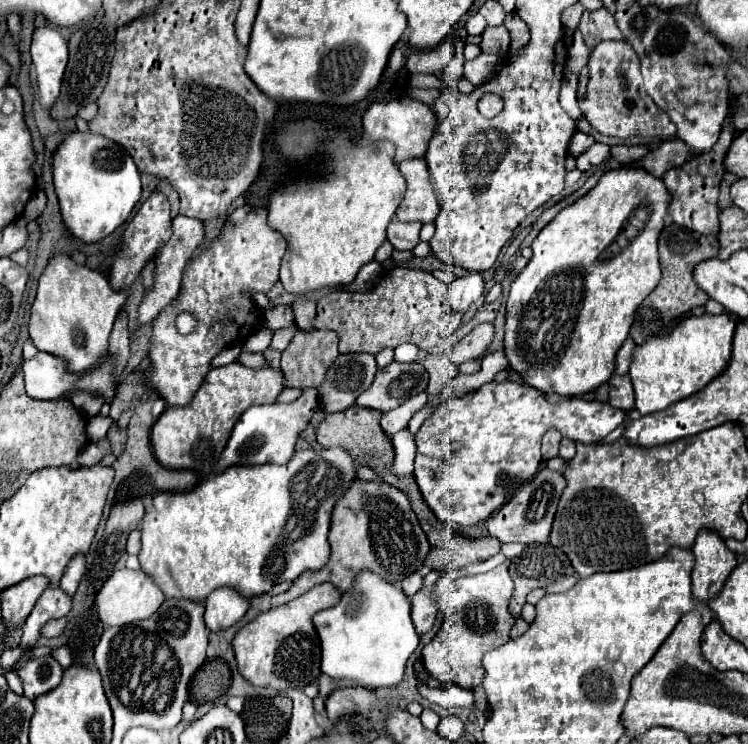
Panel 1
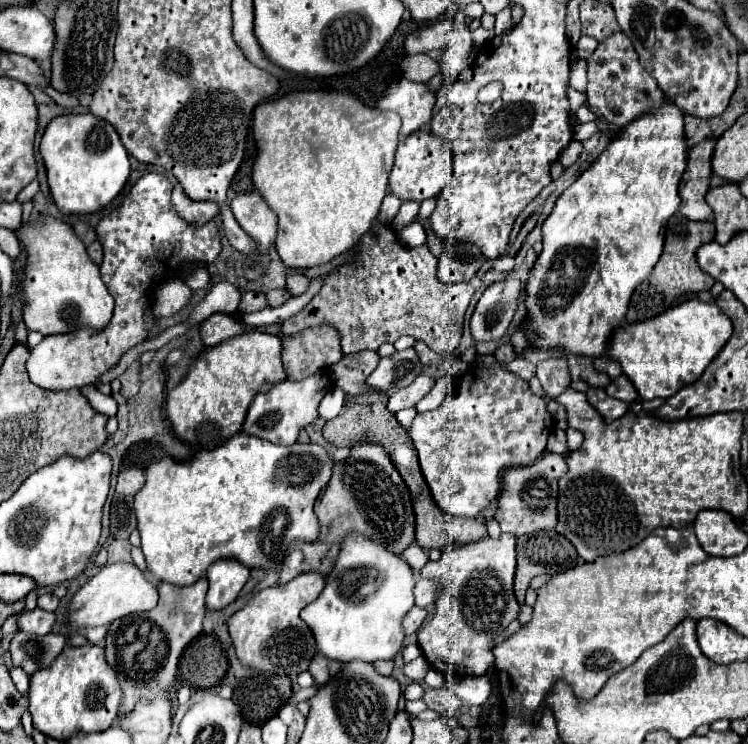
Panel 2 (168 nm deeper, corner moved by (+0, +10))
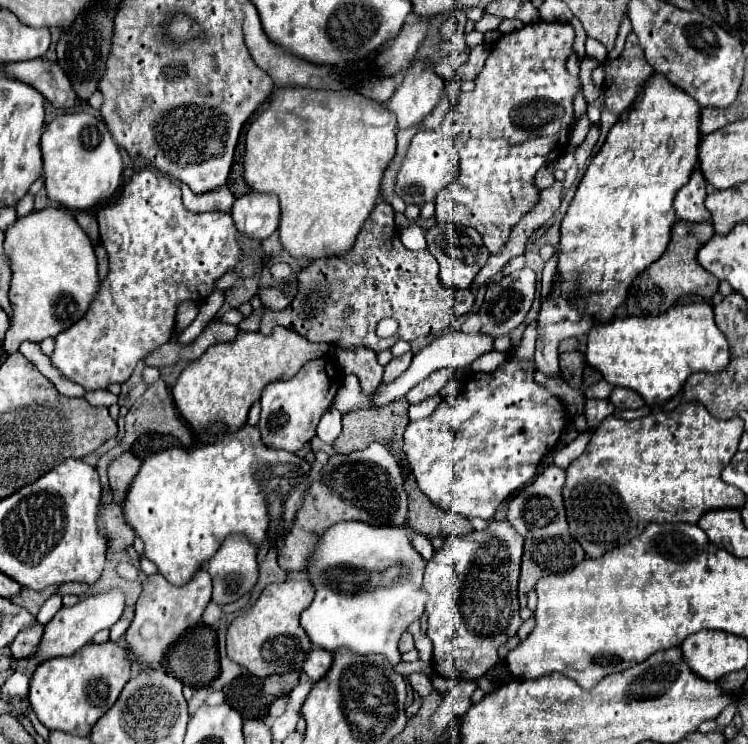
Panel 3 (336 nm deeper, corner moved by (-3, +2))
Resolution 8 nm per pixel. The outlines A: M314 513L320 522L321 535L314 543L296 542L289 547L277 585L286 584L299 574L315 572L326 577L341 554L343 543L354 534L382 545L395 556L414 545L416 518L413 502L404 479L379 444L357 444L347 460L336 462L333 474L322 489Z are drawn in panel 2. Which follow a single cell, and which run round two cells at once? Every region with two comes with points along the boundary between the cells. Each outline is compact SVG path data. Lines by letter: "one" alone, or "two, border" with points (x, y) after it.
A: one

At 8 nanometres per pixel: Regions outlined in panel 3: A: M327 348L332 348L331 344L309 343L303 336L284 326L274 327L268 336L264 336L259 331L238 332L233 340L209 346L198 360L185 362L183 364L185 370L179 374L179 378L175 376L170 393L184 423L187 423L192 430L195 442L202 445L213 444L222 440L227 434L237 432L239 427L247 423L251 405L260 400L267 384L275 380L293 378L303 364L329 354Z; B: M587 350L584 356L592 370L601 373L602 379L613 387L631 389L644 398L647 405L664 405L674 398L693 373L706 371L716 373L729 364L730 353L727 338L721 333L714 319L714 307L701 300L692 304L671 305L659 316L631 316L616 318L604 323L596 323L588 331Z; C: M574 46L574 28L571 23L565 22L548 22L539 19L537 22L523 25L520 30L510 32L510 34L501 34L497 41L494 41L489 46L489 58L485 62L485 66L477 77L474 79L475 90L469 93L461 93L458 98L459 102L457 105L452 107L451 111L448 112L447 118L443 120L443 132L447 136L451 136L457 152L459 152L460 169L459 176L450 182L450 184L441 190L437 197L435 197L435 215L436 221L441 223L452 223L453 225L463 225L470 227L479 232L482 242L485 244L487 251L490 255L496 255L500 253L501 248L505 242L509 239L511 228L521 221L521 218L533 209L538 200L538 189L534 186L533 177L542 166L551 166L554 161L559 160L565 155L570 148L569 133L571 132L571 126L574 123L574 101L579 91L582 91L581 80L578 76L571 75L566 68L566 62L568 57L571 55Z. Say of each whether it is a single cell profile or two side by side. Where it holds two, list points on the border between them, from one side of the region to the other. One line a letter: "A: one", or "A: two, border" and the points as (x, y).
A: one
B: one
C: one

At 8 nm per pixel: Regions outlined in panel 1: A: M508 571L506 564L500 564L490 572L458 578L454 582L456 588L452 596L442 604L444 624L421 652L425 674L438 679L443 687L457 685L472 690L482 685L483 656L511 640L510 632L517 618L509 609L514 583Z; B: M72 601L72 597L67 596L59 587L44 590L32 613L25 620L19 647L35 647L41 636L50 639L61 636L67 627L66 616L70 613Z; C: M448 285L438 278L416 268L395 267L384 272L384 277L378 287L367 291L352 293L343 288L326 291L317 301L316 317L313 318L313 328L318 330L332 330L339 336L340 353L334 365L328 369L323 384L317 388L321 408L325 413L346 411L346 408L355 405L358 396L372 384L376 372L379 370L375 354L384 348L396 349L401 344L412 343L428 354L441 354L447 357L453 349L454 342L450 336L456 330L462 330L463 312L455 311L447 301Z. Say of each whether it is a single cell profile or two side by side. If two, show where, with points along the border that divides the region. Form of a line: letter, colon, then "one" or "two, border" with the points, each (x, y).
A: one
B: two, border (65, 617), (49, 619), (41, 627), (41, 635)
C: two, border (340, 352), (366, 352), (374, 355)

